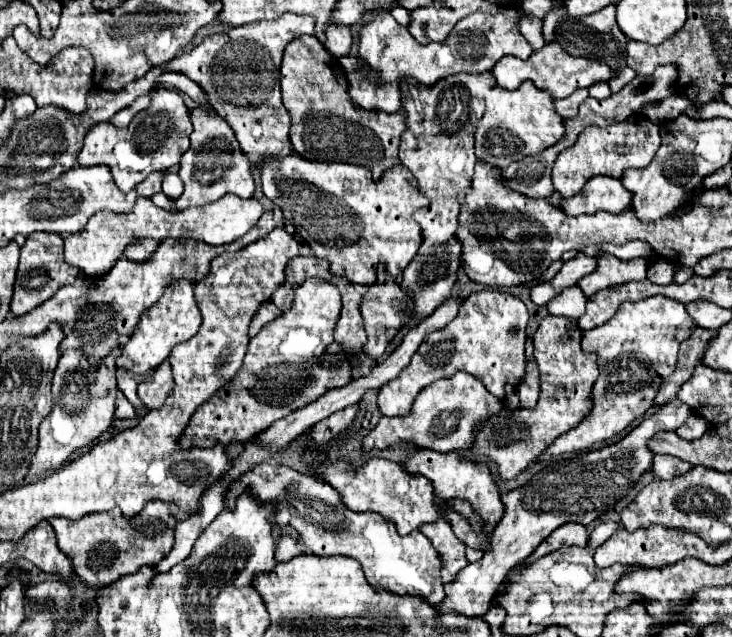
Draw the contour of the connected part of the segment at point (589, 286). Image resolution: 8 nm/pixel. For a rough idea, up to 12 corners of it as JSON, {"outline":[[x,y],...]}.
{"outline":[[601,254],[599,268],[577,286],[585,298],[613,284],[645,280],[647,260],[613,260]]}

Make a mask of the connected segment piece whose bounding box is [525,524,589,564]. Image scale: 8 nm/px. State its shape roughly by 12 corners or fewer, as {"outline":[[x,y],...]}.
{"outline":[[559,526],[525,560],[533,564],[561,546],[587,546],[585,526]]}

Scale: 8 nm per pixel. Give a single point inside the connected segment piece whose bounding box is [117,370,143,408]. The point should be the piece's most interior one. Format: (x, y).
(127, 385)

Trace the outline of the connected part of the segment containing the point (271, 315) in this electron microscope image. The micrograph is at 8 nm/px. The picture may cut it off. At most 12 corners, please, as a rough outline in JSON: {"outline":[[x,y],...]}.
{"outline":[[273,302],[263,304],[251,322],[249,336],[283,314]]}

